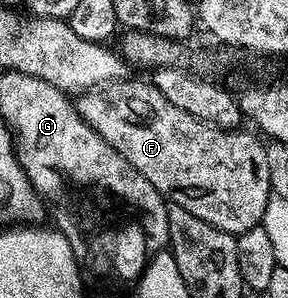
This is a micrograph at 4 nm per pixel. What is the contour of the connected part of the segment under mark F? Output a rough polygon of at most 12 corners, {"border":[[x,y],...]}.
{"border":[[148,80],[76,98],[167,203],[235,236],[272,197],[265,145]]}

